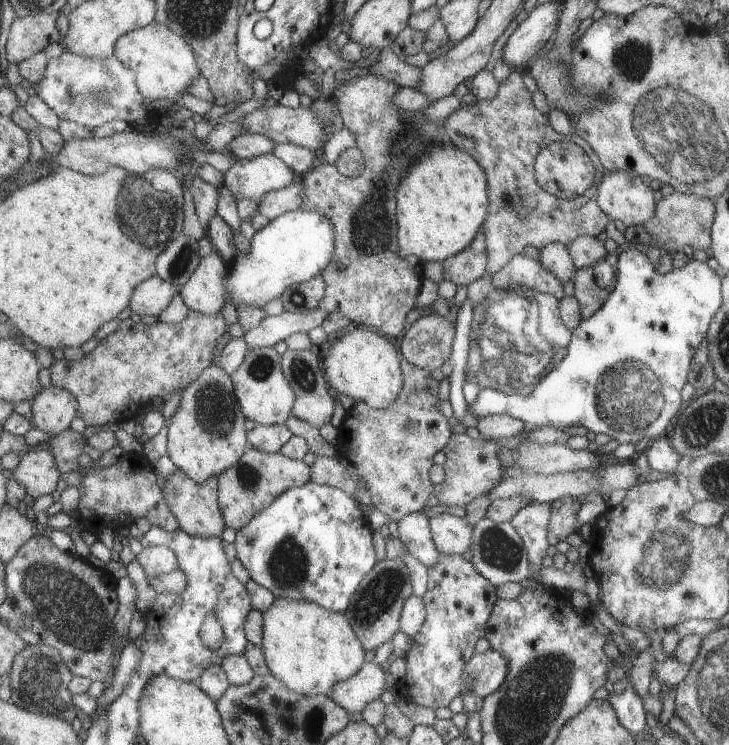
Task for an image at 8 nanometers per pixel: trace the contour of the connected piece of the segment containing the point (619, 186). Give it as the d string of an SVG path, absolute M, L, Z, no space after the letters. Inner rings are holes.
M625 171L609 173L600 184L598 202L610 221L622 222L626 227L643 226L651 220L656 207L654 191L642 178Z

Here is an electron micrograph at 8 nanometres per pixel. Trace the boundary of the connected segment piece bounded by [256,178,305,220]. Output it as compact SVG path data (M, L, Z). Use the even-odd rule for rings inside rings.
M302 178L297 179L292 186L265 193L259 202L256 213L272 220L278 216L291 212L293 208L300 208L305 200L305 187Z

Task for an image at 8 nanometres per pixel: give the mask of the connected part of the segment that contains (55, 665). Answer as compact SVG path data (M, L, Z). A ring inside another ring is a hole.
M28 645L16 656L11 669L10 686L13 691L11 702L29 712L52 715L72 723L75 717L82 716L80 708L73 704L74 696L69 687L72 678L72 672L54 648L45 645Z

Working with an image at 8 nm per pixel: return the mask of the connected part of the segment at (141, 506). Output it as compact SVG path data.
M128 456L128 462L118 462L108 467L93 469L90 465L83 470L80 491L79 515L80 528L84 532L100 534L105 528L111 528L114 532L125 531L130 522L138 518L146 518L152 525L161 526L164 529L174 531L179 528L179 520L171 512L171 508L162 494L160 486L156 484L156 476L150 472L150 468L138 466Z

